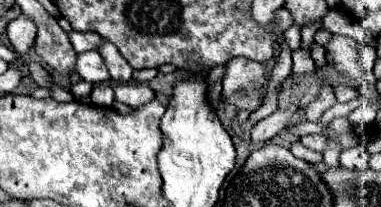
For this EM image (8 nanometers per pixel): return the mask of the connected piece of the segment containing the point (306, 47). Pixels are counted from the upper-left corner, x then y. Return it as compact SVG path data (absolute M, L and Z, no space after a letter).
M316 21L316 23L312 23L312 25L306 25L304 29L302 29L302 51L306 51L306 53L310 53L310 45L312 45L312 41L314 41L314 33L318 31L322 27L322 23L320 21Z

